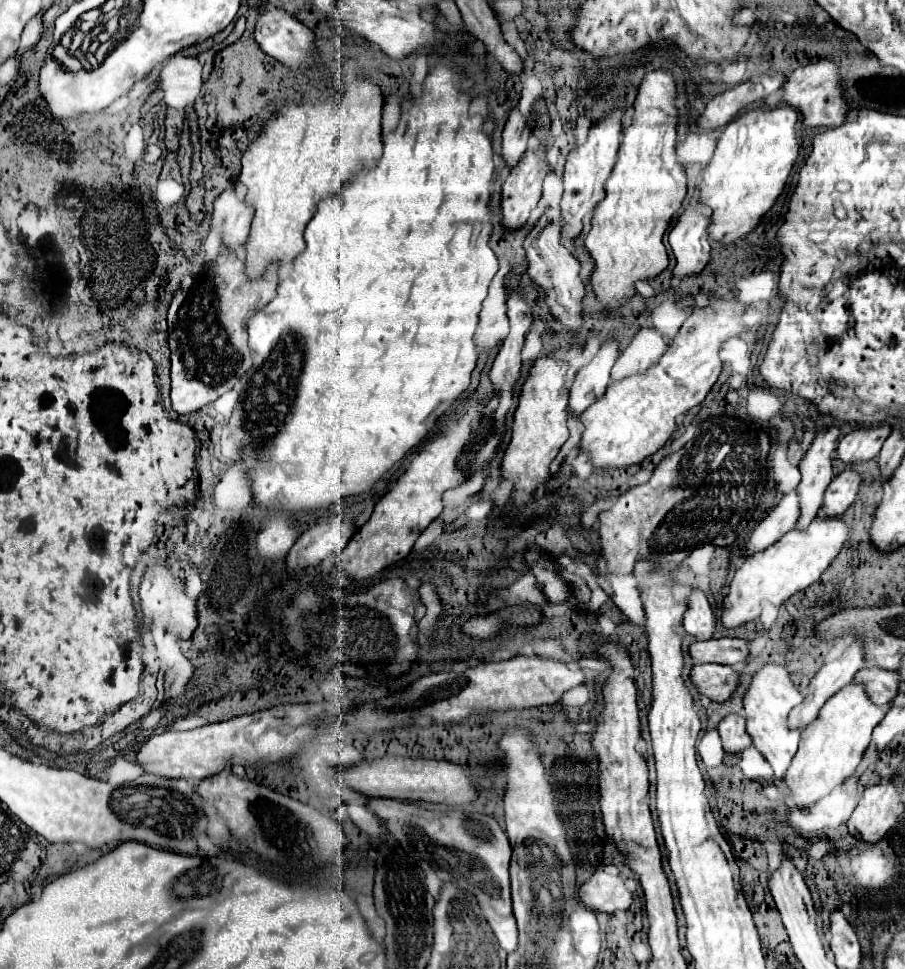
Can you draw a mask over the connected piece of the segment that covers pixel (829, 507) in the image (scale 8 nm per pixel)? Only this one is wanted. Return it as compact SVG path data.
M843 471L839 473L827 487L825 499L821 509L827 513L827 517L839 517L847 511L847 507L855 501L857 489L861 485L861 475L855 471Z

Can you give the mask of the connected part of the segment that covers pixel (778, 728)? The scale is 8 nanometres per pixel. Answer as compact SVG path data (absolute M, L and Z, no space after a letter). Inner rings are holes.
M773 663L761 667L753 675L751 685L749 685L749 689L743 697L747 733L751 735L753 745L763 753L763 757L773 767L777 779L781 779L785 775L785 771L789 769L793 751L797 749L797 743L799 743L799 737L801 737L799 731L787 729L787 715L795 705L799 705L799 701L803 701L803 697L797 691L797 687L793 685L793 681L789 677L789 671L783 665L773 665Z

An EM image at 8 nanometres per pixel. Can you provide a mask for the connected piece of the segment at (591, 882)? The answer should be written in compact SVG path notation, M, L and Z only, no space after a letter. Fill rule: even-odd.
M595 871L579 887L579 899L591 911L615 913L615 911L627 911L633 901L633 895L631 895L631 891L627 891L627 887L619 875Z

